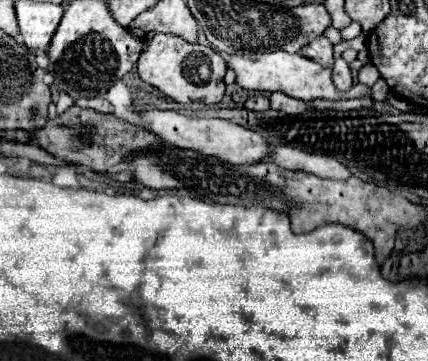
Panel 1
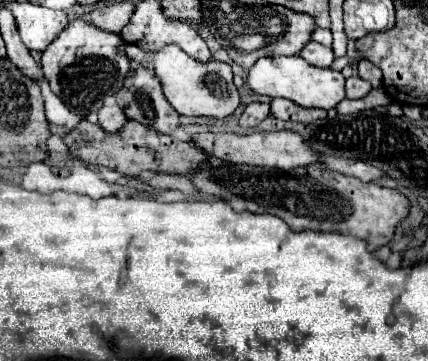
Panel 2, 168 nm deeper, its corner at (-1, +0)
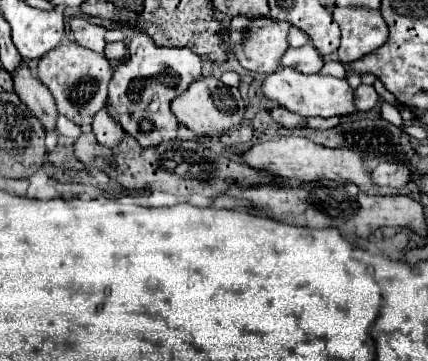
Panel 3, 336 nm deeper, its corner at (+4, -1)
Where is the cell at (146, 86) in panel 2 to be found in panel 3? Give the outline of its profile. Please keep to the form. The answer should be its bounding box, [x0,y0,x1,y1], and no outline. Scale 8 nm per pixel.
[105,31,203,147]

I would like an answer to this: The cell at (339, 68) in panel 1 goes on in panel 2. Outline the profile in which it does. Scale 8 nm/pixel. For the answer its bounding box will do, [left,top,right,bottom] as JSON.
[346,76,372,100]

